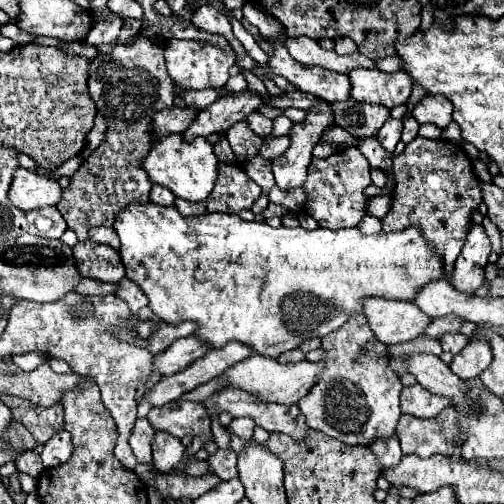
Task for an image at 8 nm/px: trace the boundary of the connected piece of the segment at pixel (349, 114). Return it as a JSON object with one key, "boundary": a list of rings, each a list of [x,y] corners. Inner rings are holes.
{"boundary":[[[354,99],[332,103],[336,113],[336,125],[344,127],[354,137],[374,137],[384,121],[390,117],[390,111],[382,105],[368,105]]]}

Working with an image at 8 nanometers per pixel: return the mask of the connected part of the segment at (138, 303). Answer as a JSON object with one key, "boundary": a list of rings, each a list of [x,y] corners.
{"boundary":[[[124,281],[124,283],[120,285],[120,289],[118,289],[116,295],[128,303],[128,307],[130,307],[130,311],[132,311],[134,315],[136,315],[142,307],[148,305],[146,295],[144,295],[144,293],[140,291],[140,287],[136,287],[136,283],[132,283],[132,281]]]}

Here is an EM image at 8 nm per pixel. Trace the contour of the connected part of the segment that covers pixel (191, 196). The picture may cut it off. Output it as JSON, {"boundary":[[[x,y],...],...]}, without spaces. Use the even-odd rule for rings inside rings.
{"boundary":[[[168,135],[156,143],[152,143],[150,153],[142,161],[152,183],[168,187],[176,197],[186,201],[204,201],[218,177],[218,157],[214,153],[212,143],[204,137],[196,137],[192,143],[184,143],[182,135]]]}

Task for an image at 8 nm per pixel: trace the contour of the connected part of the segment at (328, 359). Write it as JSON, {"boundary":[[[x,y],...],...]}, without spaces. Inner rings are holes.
{"boundary":[[[364,313],[354,315],[352,319],[348,319],[348,323],[344,323],[344,327],[328,333],[320,341],[322,341],[322,349],[326,351],[326,357],[320,359],[320,363],[324,365],[322,375],[316,381],[316,385],[308,391],[308,395],[304,395],[298,401],[298,407],[304,413],[308,427],[322,431],[324,435],[344,441],[348,445],[370,445],[372,439],[376,439],[376,437],[392,435],[396,429],[396,423],[402,415],[400,413],[402,383],[400,383],[400,377],[388,367],[388,361],[390,361],[388,347],[376,339],[376,335],[372,333],[372,329],[368,325],[366,315]]]}

